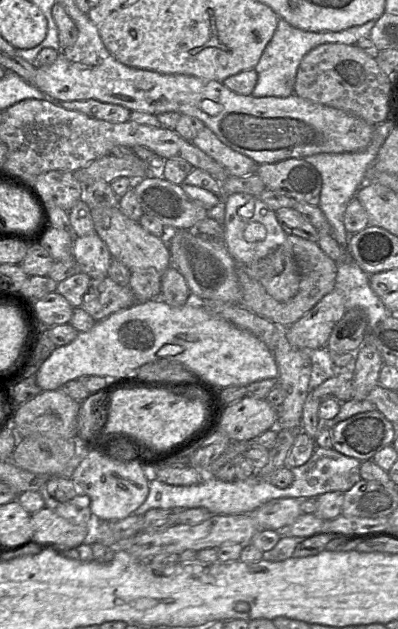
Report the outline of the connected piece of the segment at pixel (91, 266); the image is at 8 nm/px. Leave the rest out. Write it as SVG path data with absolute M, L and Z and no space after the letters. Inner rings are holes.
M95 232L73 241L73 259L80 272L87 274L91 279L101 279L108 276L112 255Z

